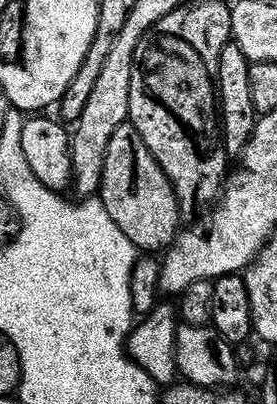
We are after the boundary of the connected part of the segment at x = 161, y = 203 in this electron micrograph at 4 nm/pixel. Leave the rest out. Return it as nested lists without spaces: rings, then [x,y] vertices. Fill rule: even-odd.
[[[125,128],[113,134],[107,144],[99,197],[103,208],[107,208],[107,216],[111,216],[115,224],[119,224],[119,232],[123,232],[123,236],[127,236],[127,240],[131,240],[131,244],[136,246],[138,251],[161,252],[173,245],[173,240],[179,233],[177,221],[183,218],[177,194],[173,190],[173,185],[169,183],[168,176],[163,172],[163,168],[153,160],[152,152],[141,143],[132,129]]]

